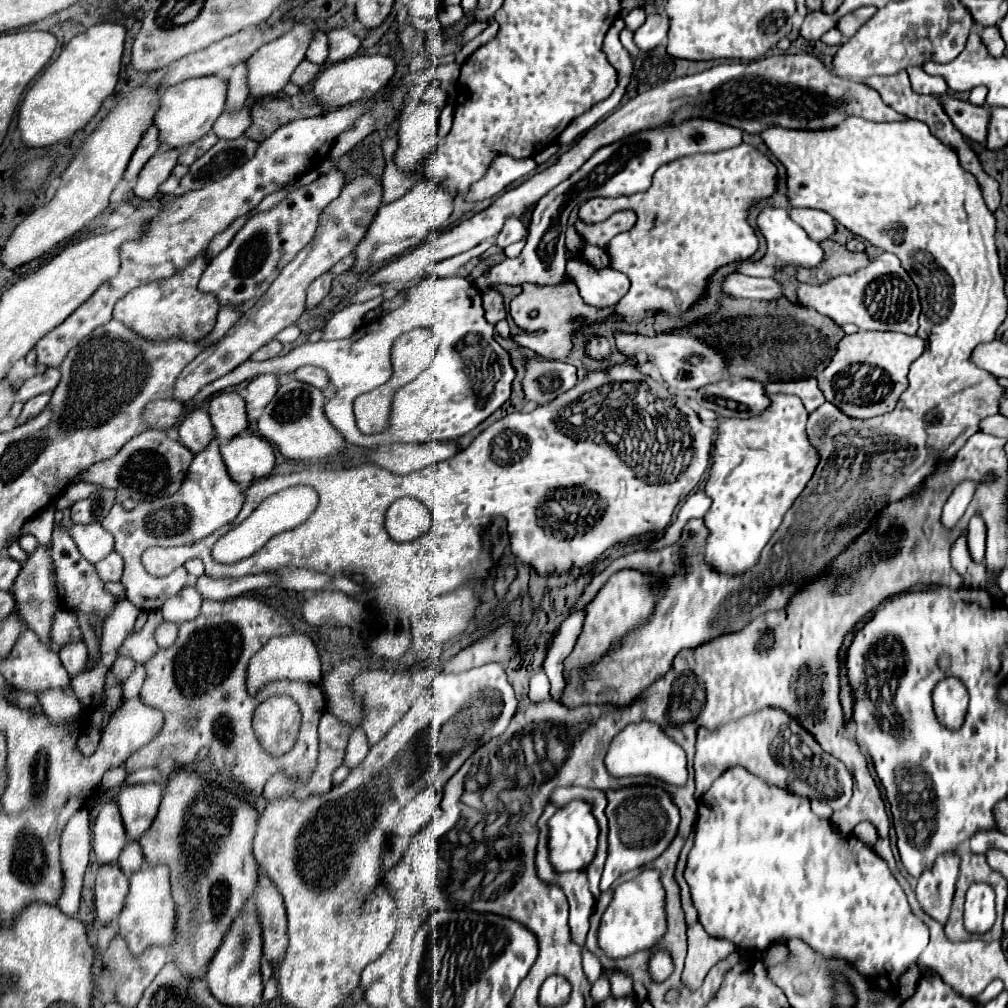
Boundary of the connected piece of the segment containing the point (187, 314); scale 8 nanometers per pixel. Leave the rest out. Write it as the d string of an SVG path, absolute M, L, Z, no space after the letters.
M202 253L192 263L188 263L180 273L164 281L152 281L148 285L132 289L116 303L114 319L132 327L136 333L140 333L146 339L164 341L170 337L184 337L186 341L198 341L200 337L208 335L214 329L218 313L216 297L208 297L208 293L200 293L198 289L198 281L206 265L208 261Z

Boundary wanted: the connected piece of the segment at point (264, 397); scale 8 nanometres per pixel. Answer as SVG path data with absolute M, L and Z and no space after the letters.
M262 375L256 377L248 383L248 395L246 395L246 409L256 409L256 407L266 407L272 397L278 391L278 379L276 375Z

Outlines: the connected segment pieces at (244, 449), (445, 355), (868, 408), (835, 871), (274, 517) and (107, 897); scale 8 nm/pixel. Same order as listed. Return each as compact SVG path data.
M242 433L232 441L224 441L220 445L220 453L230 477L244 487L256 479L268 477L276 461L272 445L266 439L258 439L250 433Z
M426 273L418 281L424 281L424 327L440 335L440 345L432 367L414 379L416 385L412 385L412 389L416 389L416 393L432 393L432 401L436 401L436 425L432 425L430 443L444 443L472 431L504 401L508 401L514 369L508 353L494 341L494 327L484 319L484 309L480 305L482 293L474 289L466 277L438 277L434 273Z
M858 331L838 343L830 365L818 375L818 387L826 401L836 405L852 419L870 419L896 407L900 393L908 387L908 369L924 353L926 343L920 337L890 331Z
M732 767L720 779L716 779L714 785L710 787L710 791L698 801L698 805L700 805L698 807L698 831L696 831L694 847L692 847L690 855L688 855L686 881L688 881L690 889L692 889L692 899L694 899L694 905L698 909L700 923L712 937L730 939L738 949L768 949L768 947L776 945L782 939L800 937L808 945L812 945L816 951L824 953L826 957L844 957L844 959L848 959L860 973L864 973L870 979L876 979L872 983L876 987L880 987L882 991L892 989L892 973L894 973L894 991L898 991L898 977L912 963L918 961L918 955L928 945L928 927L912 913L912 909L910 909L910 905L906 901L906 893L902 891L898 881L892 877L892 873L890 873L890 869L888 869L888 865L886 865L886 861L882 857L878 857L858 837L854 837L854 835L838 835L834 831L834 827L830 825L830 821L818 819L812 813L810 801L806 797L794 795L794 793L790 793L786 789L772 787L772 785L764 783L760 777L754 777L752 773L748 773L742 767Z
M308 485L288 487L280 493L274 493L266 501L262 501L262 505L246 521L240 523L240 527L234 527L232 531L228 531L224 535L224 541L236 541L236 545L248 545L248 557L250 557L252 553L262 549L268 543L268 539L272 539L276 533L294 529L300 523L304 523L314 513L316 505L318 505L318 495L312 487L308 487Z
M118 863L102 865L96 875L96 913L102 925L120 915L128 895L128 877Z

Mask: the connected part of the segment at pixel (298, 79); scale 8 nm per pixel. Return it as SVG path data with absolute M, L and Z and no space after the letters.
M304 59L304 61L296 67L296 71L292 73L290 81L292 81L294 85L298 85L298 87L304 87L306 83L314 81L314 77L318 75L318 71L320 71L320 65L310 63L310 61L306 61L306 59Z

